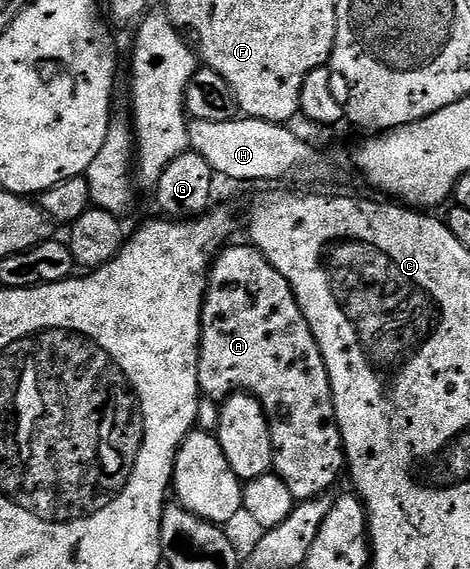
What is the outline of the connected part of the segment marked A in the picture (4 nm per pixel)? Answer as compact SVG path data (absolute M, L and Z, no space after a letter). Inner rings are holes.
M243 242L243 244L236 245L235 248L233 246L223 248L215 256L213 264L210 265L210 279L206 281L206 301L202 307L202 346L198 350L198 391L205 399L215 402L227 400L228 397L235 394L245 394L257 400L258 405L266 414L266 421L270 424L270 437L274 447L273 471L282 479L284 486L288 486L288 490L292 490L292 498L295 502L325 497L330 492L329 488L337 482L338 475L341 472L343 475L346 455L342 451L342 435L336 422L330 379L328 370L324 366L324 358L320 354L320 346L296 302L292 286L286 281L284 274L280 274L280 270L276 270L276 266L272 266L272 262L268 262L268 258L264 258L264 254L249 243Z

